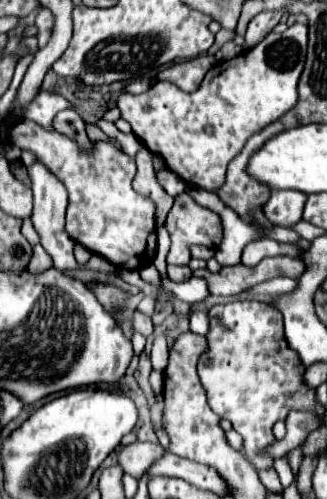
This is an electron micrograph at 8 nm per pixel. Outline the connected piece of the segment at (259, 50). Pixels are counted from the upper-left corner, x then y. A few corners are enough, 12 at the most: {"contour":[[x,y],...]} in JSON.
{"contour":[[308,27],[218,61],[194,93],[118,97],[134,135],[188,185],[294,109]]}

